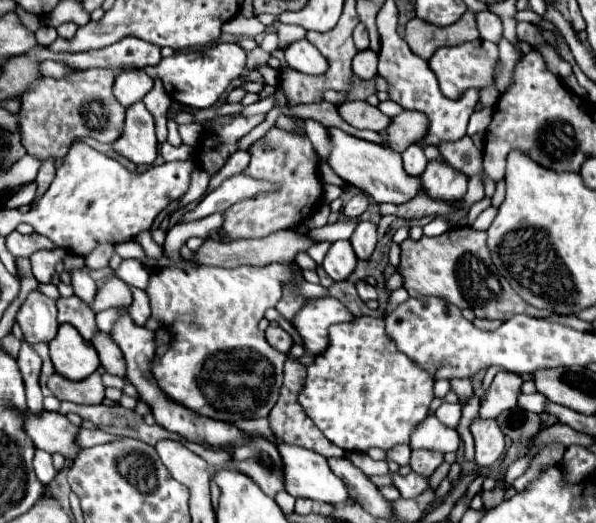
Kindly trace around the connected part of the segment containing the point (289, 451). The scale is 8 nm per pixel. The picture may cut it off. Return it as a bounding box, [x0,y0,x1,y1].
[277,443,349,505]

